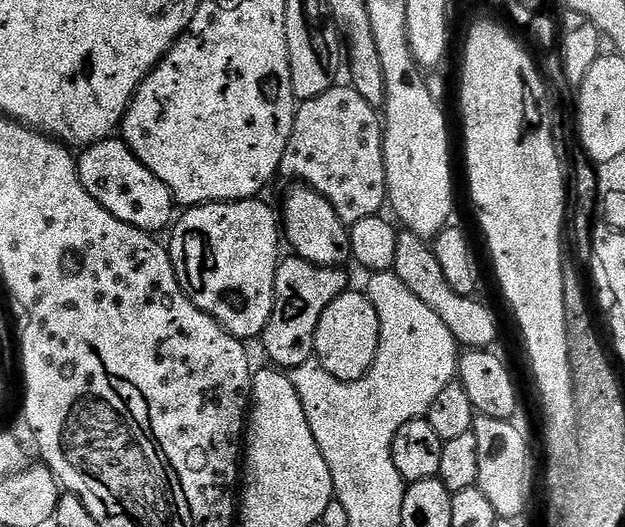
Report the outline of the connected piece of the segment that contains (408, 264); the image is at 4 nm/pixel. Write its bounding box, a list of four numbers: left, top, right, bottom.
[394,231,496,350]

